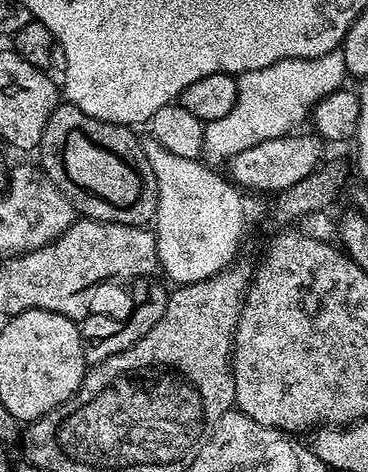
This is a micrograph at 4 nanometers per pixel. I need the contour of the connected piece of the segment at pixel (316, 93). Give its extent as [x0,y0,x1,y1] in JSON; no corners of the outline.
[202,50,347,162]

